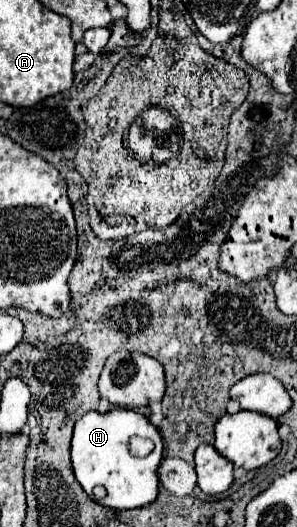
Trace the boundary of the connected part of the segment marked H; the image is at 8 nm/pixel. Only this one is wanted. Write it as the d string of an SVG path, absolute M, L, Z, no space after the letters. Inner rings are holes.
M113 407L107 413L89 411L83 417L79 417L75 423L73 441L71 441L71 465L75 479L81 483L83 491L89 497L93 497L91 491L95 485L103 485L107 489L107 495L97 503L111 509L135 509L149 505L157 499L157 491L159 491L157 467L161 463L161 449L163 443L159 431L139 411L119 409L119 407ZM133 435L149 437L155 443L153 453L149 453L143 459L129 455L127 439Z

